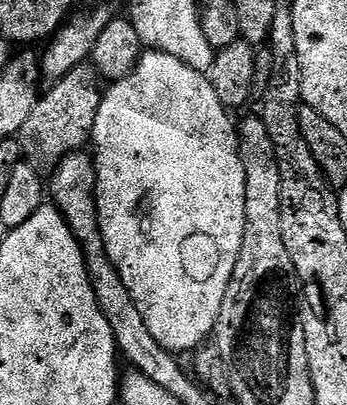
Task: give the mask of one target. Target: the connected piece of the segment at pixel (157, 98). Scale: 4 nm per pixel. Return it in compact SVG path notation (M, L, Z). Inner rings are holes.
M147 50L138 68L128 77L113 84L114 91L105 92L102 104L98 110L98 125L96 128L96 166L98 169L98 226L104 229L106 240L106 255L114 261L114 266L122 272L124 285L137 299L140 313L146 316L148 329L154 331L154 336L162 340L162 344L171 349L190 347L197 349L218 326L218 307L224 305L226 284L232 281L232 273L236 261L240 257L242 244L242 209L246 194L246 178L240 140L236 123L230 120L231 112L220 101L216 89L212 89L209 78L203 72L186 67L184 61L172 57L163 51Z

